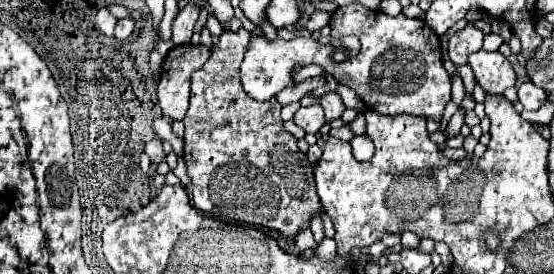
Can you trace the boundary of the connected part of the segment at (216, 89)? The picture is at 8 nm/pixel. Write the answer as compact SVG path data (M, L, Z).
M244 28L238 32L224 30L206 64L192 74L190 108L184 116L184 162L190 176L192 202L198 210L216 218L264 226L280 232L288 240L296 240L300 230L310 228L314 214L322 212L322 204L316 194L314 166L310 164L308 156L298 150L296 138L284 130L284 122L280 118L280 102L276 98L268 102L256 102L242 90L238 70L250 36L252 34Z

